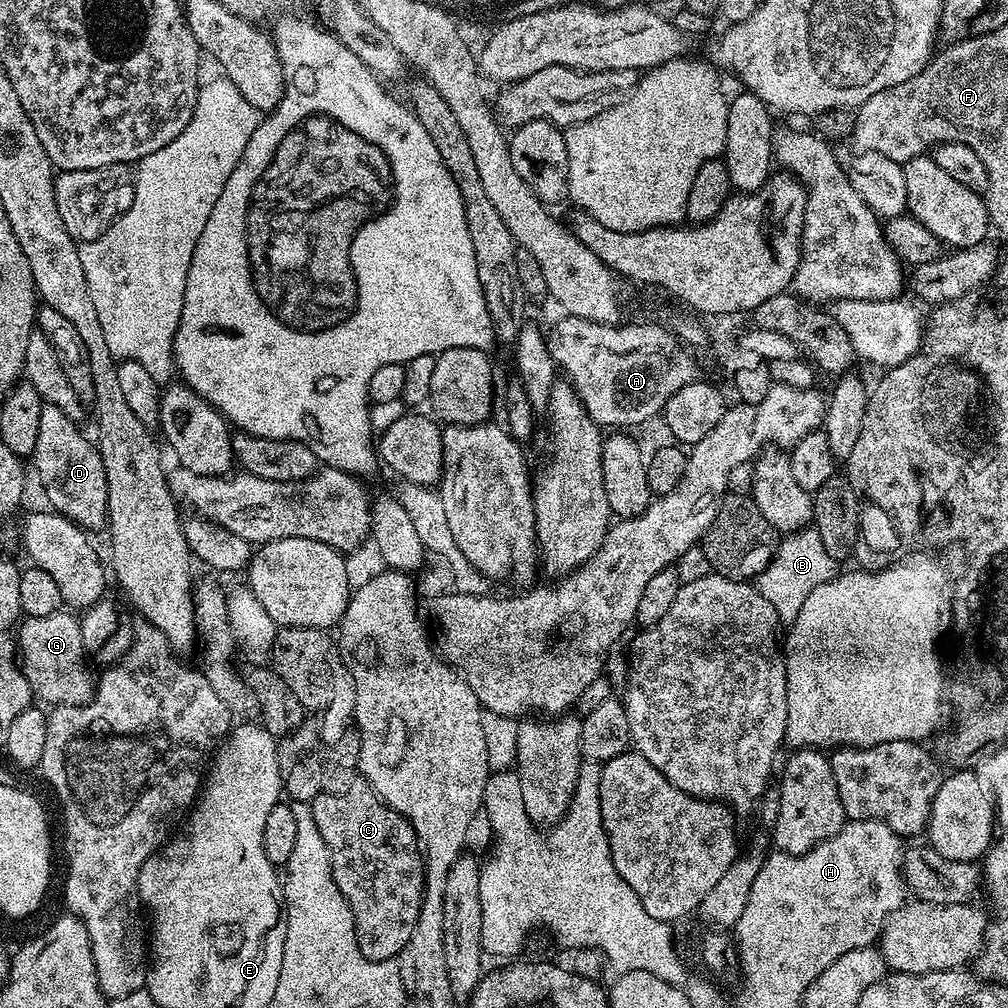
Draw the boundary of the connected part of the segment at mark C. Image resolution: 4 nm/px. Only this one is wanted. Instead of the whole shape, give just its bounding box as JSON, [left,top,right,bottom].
[310,782,424,960]

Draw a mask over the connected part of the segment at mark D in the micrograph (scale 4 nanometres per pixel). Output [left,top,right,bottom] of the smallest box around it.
[31,404,108,530]

